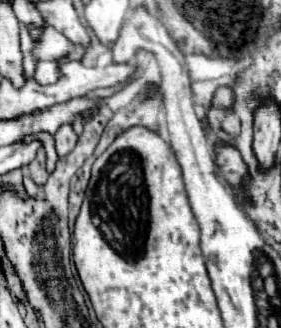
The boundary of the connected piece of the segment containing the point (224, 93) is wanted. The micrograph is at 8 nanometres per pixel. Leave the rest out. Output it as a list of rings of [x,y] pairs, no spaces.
[[[219,88],[213,96],[213,106],[221,106],[221,108],[227,108],[231,106],[231,100],[233,100],[233,92],[231,88]]]

